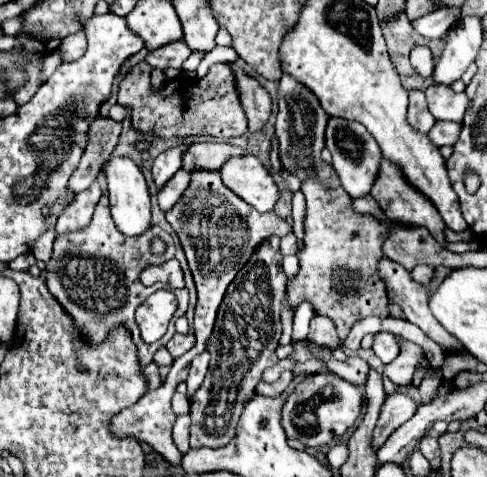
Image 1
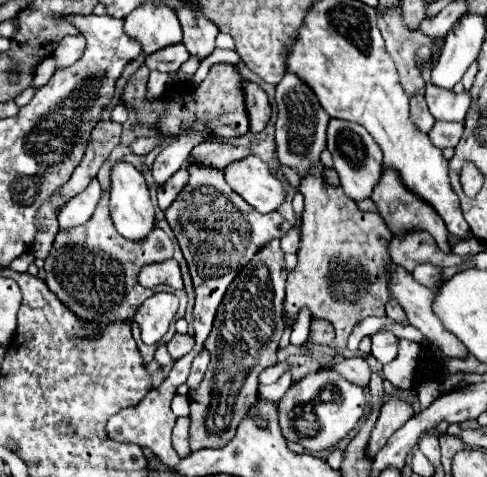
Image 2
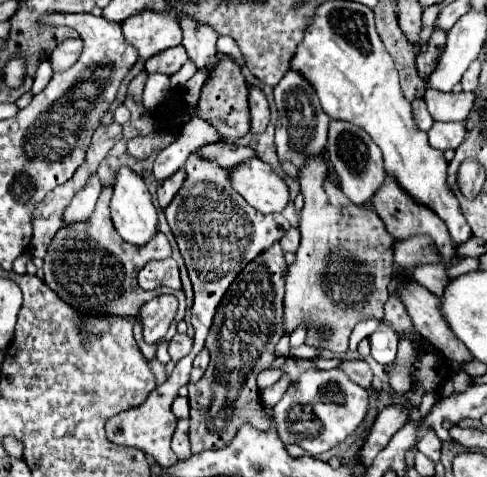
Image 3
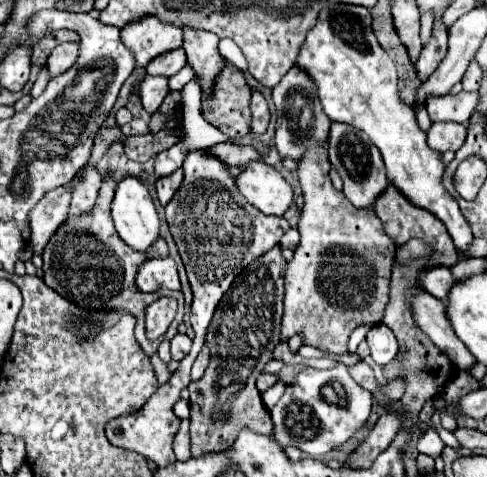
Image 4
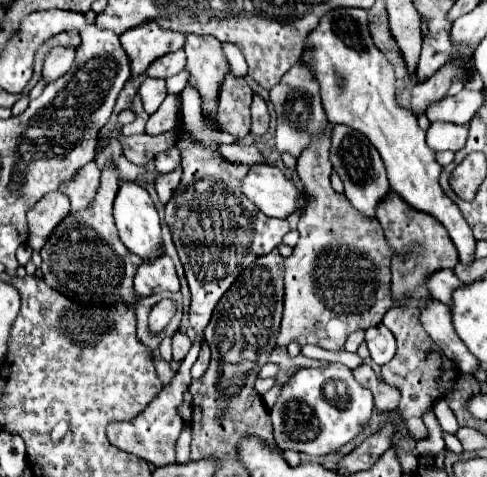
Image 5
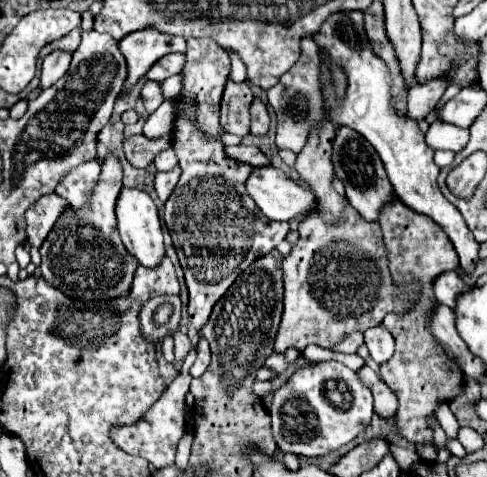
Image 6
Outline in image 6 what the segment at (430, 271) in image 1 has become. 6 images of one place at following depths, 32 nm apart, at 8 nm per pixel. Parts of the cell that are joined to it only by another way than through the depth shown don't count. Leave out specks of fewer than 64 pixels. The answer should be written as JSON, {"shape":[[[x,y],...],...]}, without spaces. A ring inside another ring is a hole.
{"shape":[[[444,272],[434,282],[434,294],[436,294],[438,302],[446,304],[452,310],[456,310],[456,298],[468,290],[470,290],[470,286],[464,284],[464,280],[456,272]]]}

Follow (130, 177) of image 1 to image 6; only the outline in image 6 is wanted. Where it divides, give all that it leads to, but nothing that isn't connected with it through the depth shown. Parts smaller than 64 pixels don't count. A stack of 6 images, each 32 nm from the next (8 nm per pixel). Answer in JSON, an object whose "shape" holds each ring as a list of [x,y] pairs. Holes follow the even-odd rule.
{"shape":[[[124,188],[120,194],[120,200],[118,200],[118,206],[116,206],[116,216],[118,216],[118,230],[120,230],[126,250],[140,262],[140,266],[156,268],[162,262],[162,258],[166,256],[166,252],[164,252],[158,210],[156,210],[152,198],[138,188]]]}

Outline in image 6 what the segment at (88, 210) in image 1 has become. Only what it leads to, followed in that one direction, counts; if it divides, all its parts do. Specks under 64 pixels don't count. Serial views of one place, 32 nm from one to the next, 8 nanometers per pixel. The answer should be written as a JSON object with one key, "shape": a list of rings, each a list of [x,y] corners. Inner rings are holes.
{"shape":[[[88,160],[76,168],[72,168],[66,176],[60,178],[56,186],[56,194],[66,198],[72,208],[80,208],[80,204],[88,202],[88,196],[92,192],[92,184],[96,184],[100,176],[100,162]]]}

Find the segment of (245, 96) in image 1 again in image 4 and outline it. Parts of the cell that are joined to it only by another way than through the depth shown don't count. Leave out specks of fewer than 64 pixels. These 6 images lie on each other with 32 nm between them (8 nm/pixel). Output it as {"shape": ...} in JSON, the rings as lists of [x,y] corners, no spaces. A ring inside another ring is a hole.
{"shape":[[[260,92],[252,94],[250,108],[252,108],[252,132],[264,134],[268,128],[268,122],[270,122],[270,112],[268,112],[268,104]]]}

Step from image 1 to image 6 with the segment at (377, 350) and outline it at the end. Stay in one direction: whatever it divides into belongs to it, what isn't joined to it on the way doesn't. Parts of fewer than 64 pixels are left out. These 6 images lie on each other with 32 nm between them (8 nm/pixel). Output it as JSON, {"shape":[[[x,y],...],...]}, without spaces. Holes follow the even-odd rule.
{"shape":[[[376,326],[376,328],[368,328],[364,332],[364,344],[370,350],[370,358],[376,360],[378,364],[382,364],[384,360],[388,360],[392,356],[394,350],[394,340],[392,336],[386,332],[384,326]]]}

